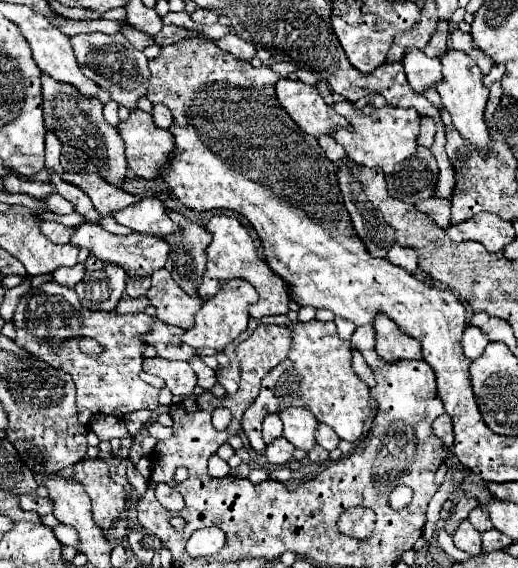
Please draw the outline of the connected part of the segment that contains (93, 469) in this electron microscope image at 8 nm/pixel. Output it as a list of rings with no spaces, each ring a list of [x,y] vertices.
[[[82,459],[74,467],[72,479],[84,485],[92,501],[94,523],[108,531],[124,511],[126,489],[110,479],[108,465],[104,459]]]

